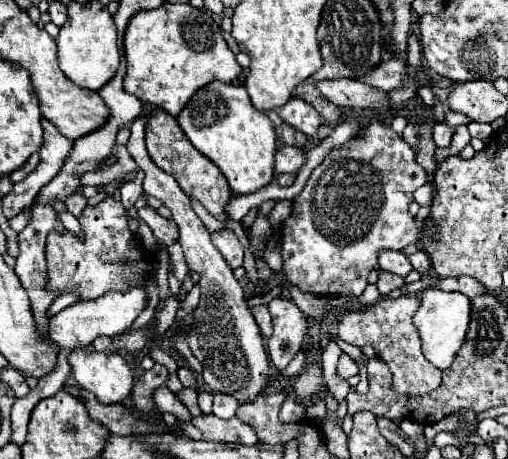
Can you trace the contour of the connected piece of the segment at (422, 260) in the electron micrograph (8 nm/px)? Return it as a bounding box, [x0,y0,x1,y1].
[409,251,431,275]

